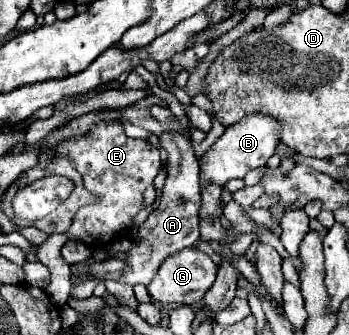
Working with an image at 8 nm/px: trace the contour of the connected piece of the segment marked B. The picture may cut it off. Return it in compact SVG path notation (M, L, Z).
M249 114L241 122L229 126L223 132L223 136L199 158L201 184L213 182L217 186L225 186L229 180L243 178L249 170L265 166L267 160L273 156L275 146L279 144L279 130L281 130L281 122L265 114Z

